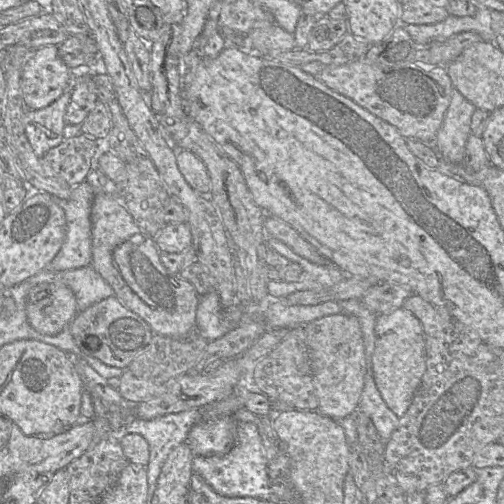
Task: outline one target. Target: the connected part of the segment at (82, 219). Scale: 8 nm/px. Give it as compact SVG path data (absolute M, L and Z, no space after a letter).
M87 181L71 186L69 197L60 201L66 219L66 236L61 249L43 270L71 270L91 264L91 208L95 195L104 191Z

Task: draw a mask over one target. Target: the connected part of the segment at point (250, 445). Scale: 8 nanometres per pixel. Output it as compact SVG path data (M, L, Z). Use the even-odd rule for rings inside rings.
M251 422L235 424L233 446L224 454L194 456L193 472L199 474L219 494L227 497L254 497L270 500L266 458L257 426Z

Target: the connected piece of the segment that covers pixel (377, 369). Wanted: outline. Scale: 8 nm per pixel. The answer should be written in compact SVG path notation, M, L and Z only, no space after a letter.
M403 306L388 313L378 314L373 374L382 398L397 417L403 417L407 412L425 372L425 334L419 319Z

